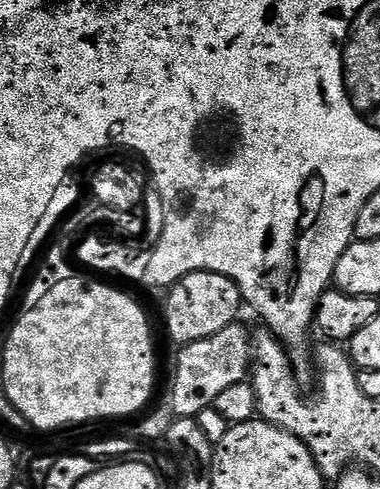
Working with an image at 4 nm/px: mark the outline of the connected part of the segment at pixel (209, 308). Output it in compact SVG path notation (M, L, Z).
M189 271L178 283L169 288L166 299L166 331L170 339L177 345L204 341L204 337L212 337L220 333L220 329L228 329L238 318L238 310L243 310L244 300L236 281L211 271Z

